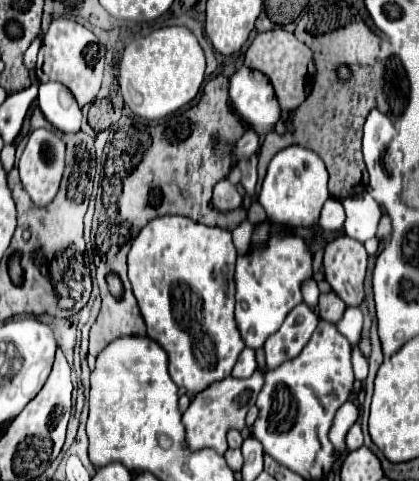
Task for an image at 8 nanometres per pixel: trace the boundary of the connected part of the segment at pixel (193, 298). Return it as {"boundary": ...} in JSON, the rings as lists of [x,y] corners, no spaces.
{"boundary":[[[182,215],[152,219],[134,239],[128,253],[128,279],[144,315],[148,335],[168,351],[170,375],[178,387],[188,391],[188,395],[194,395],[208,387],[208,383],[232,373],[240,351],[246,347],[234,321],[235,263],[236,247],[230,231],[200,225]]]}

